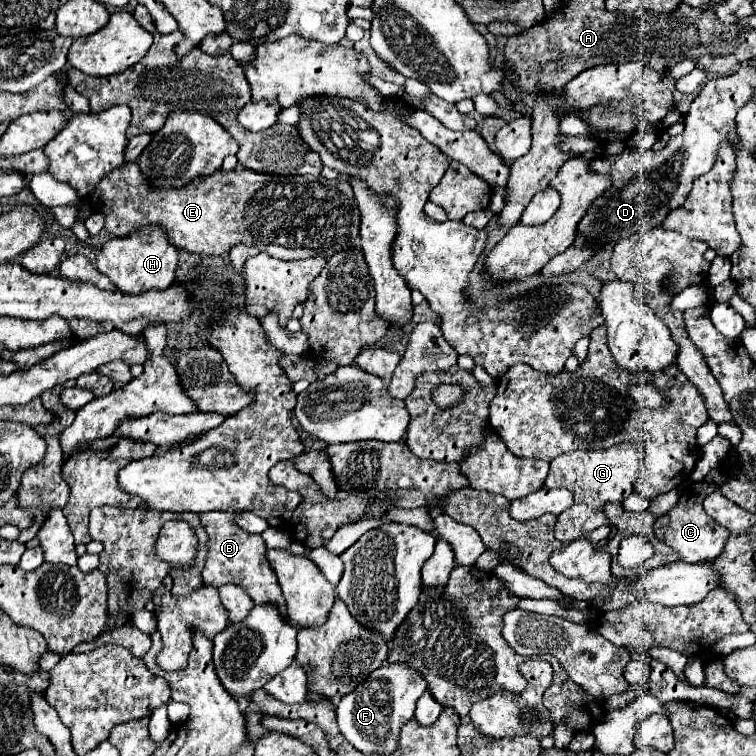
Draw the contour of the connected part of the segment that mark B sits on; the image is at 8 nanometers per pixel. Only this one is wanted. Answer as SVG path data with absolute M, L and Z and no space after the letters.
M207 512L199 514L201 524L209 534L209 554L207 554L207 564L203 568L203 580L209 586L223 586L223 584L239 584L241 588L247 590L251 600L255 604L261 602L273 602L281 608L281 614L287 616L285 612L285 600L277 582L277 576L273 568L269 566L265 558L265 542L261 534L249 534L241 526L235 524L235 516L241 512Z

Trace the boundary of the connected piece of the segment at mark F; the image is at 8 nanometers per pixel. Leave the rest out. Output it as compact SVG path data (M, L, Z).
M385 662L337 704L337 724L341 734L363 754L391 754L397 746L399 728L413 718L415 702L425 692L425 688L425 678L415 668L409 668L409 664Z

